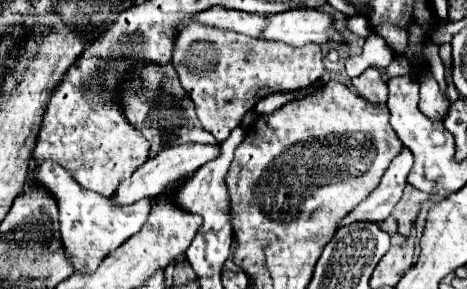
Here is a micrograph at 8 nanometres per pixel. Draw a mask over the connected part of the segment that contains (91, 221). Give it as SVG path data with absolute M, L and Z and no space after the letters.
M32 158L28 180L26 182L40 182L46 186L56 198L58 198L58 210L60 210L60 234L64 236L64 244L68 248L68 254L72 256L72 264L78 272L94 272L100 260L116 250L126 238L134 236L142 226L144 220L150 214L152 200L144 198L130 206L116 206L110 198L104 198L96 192L84 190L72 182L72 176L64 172L64 168L58 168L58 164L52 162L38 162Z

